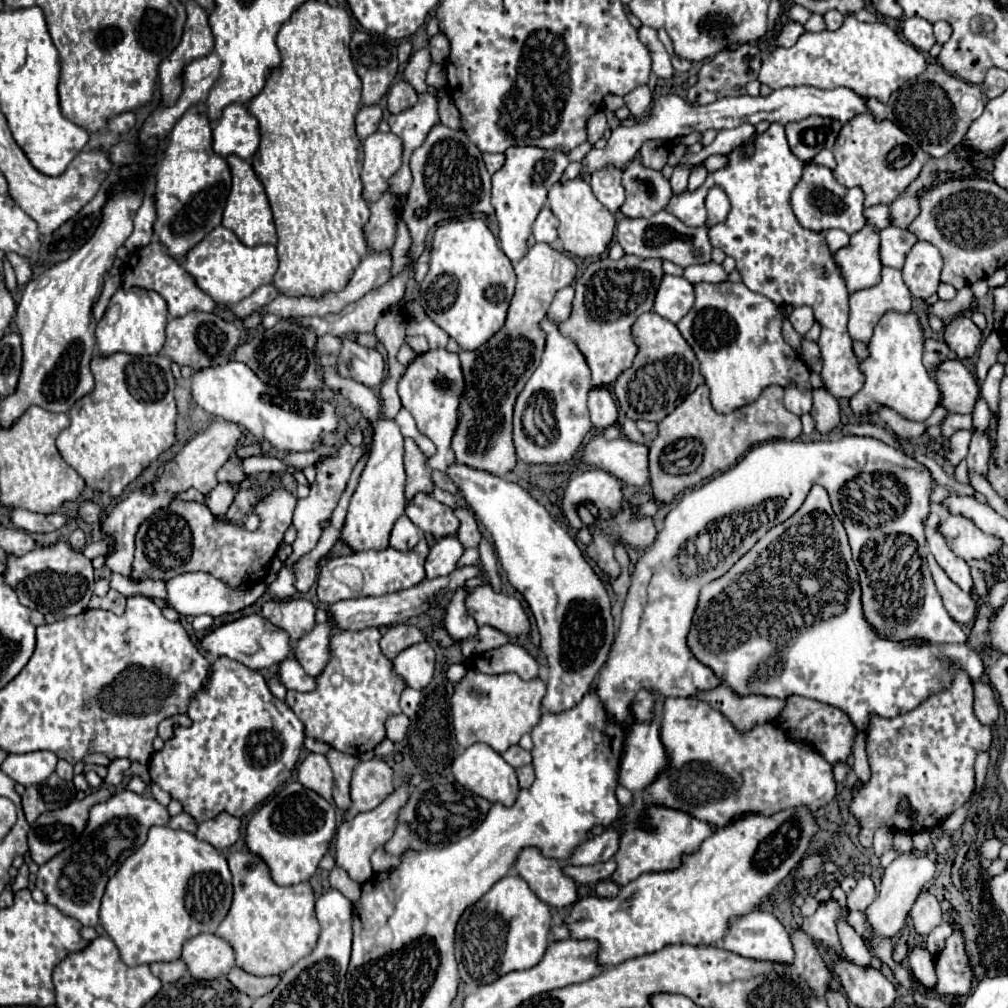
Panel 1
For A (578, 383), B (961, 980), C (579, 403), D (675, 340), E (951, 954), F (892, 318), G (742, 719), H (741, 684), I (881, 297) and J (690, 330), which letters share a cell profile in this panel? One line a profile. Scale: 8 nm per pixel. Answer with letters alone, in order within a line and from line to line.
A C
B E
D
F
G
H
I
J

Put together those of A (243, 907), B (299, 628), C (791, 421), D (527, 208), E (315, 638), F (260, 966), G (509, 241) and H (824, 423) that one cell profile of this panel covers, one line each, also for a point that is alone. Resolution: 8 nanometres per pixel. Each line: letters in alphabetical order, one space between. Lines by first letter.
A F
B
C
D G
E
H

